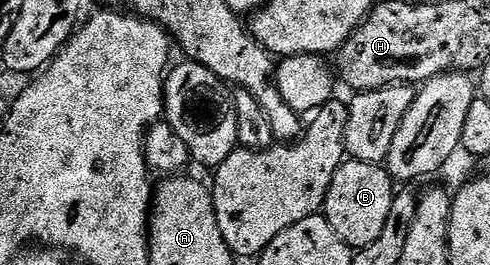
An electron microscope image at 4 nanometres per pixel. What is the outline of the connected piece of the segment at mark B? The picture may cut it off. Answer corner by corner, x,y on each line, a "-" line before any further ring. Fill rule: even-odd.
345,160
330,184
322,213
346,245
359,248
374,244
386,225
386,216
390,216
393,193
394,179
383,165

